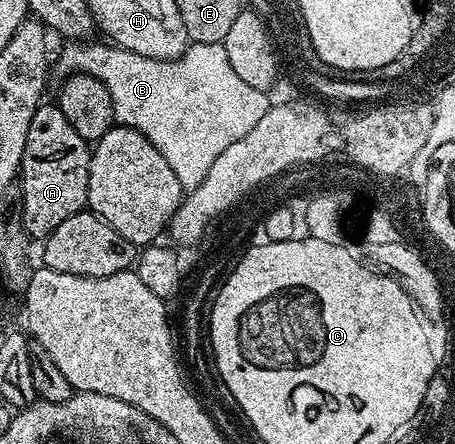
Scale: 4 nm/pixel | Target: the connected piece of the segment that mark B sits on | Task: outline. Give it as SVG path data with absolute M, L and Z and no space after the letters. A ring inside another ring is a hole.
M72 40L67 43L68 47L60 54L63 73L65 75L89 74L102 80L102 84L106 84L106 89L110 91L110 100L114 100L116 122L121 126L132 126L138 132L142 132L142 136L146 136L146 140L150 140L150 144L154 144L154 148L162 152L163 159L166 160L166 164L170 164L174 176L178 176L178 184L186 192L198 188L206 172L210 172L210 164L214 164L214 160L218 160L218 156L230 144L234 144L234 140L250 132L250 128L254 128L254 124L258 124L258 120L262 120L262 116L268 111L270 98L261 90L256 94L260 102L252 106L252 114L232 114L232 118L228 118L228 114L216 114L216 86L244 86L245 84L244 81L238 80L233 66L230 65L223 42L214 44L192 42L180 58L166 60L142 56L104 40L94 41Z

